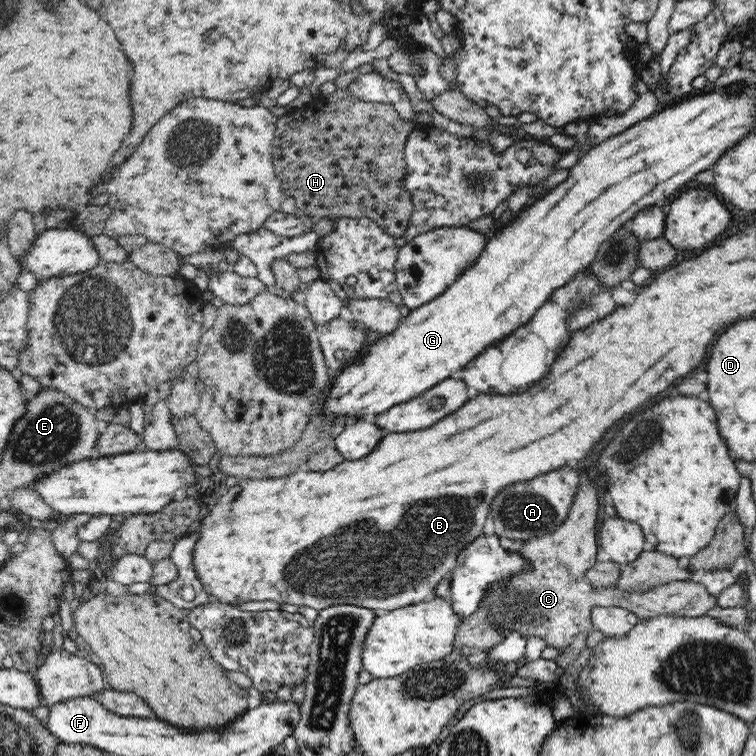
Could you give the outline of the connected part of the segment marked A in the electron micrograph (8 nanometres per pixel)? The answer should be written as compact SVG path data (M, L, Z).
M566 464L558 470L539 474L527 481L512 483L499 490L489 506L489 516L494 524L495 534L509 539L541 537L556 530L570 510L578 490L580 474L574 464Z

